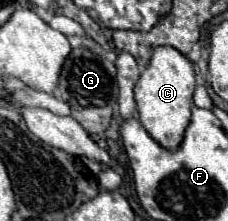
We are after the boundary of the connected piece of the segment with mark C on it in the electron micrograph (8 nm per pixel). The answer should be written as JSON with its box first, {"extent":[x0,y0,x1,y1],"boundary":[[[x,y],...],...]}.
{"extent":[134,45,196,147],"boundary":[[[164,45],[154,49],[148,67],[134,87],[138,119],[162,147],[178,147],[178,143],[182,141],[182,131],[186,131],[190,123],[190,111],[194,107],[192,95],[196,87],[194,73],[194,63],[184,53],[170,45]]]}

